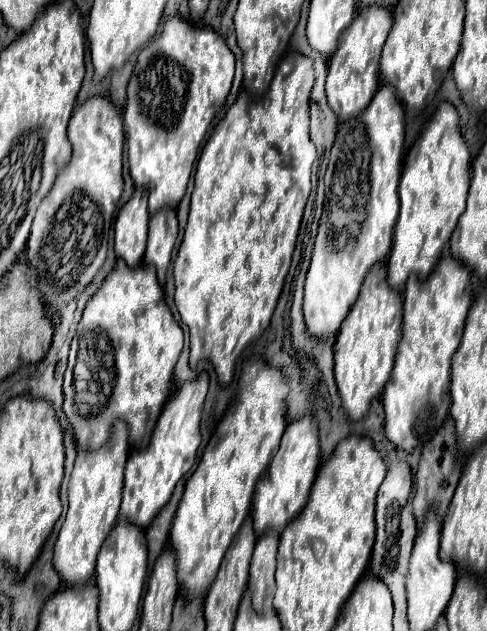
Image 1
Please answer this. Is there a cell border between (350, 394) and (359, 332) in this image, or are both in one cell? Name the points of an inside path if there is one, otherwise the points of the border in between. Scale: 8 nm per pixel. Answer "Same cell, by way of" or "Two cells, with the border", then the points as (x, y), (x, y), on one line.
Same cell, by way of (350, 379), (354, 362)

